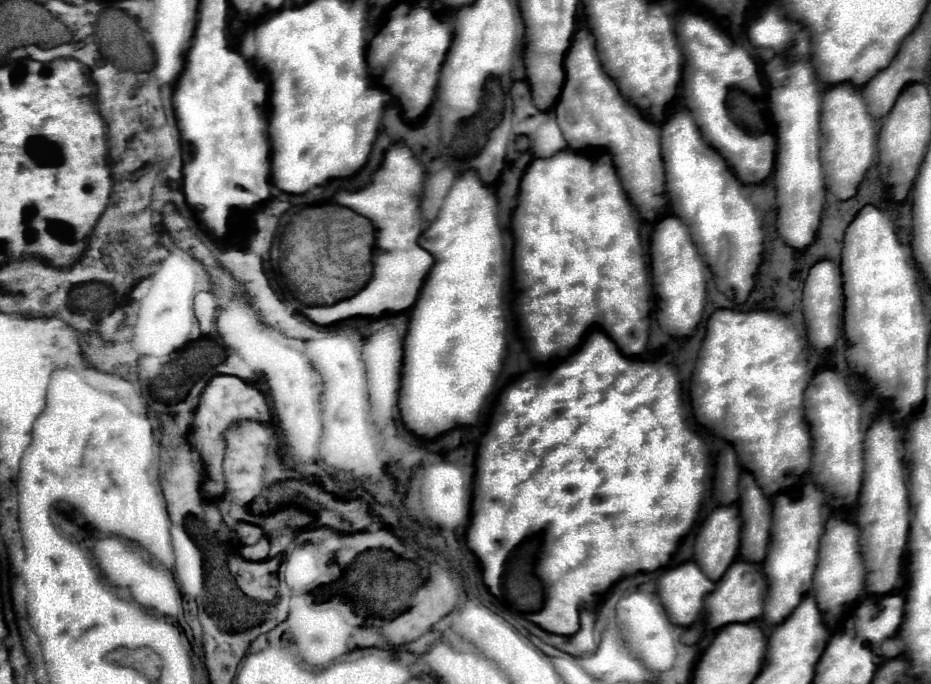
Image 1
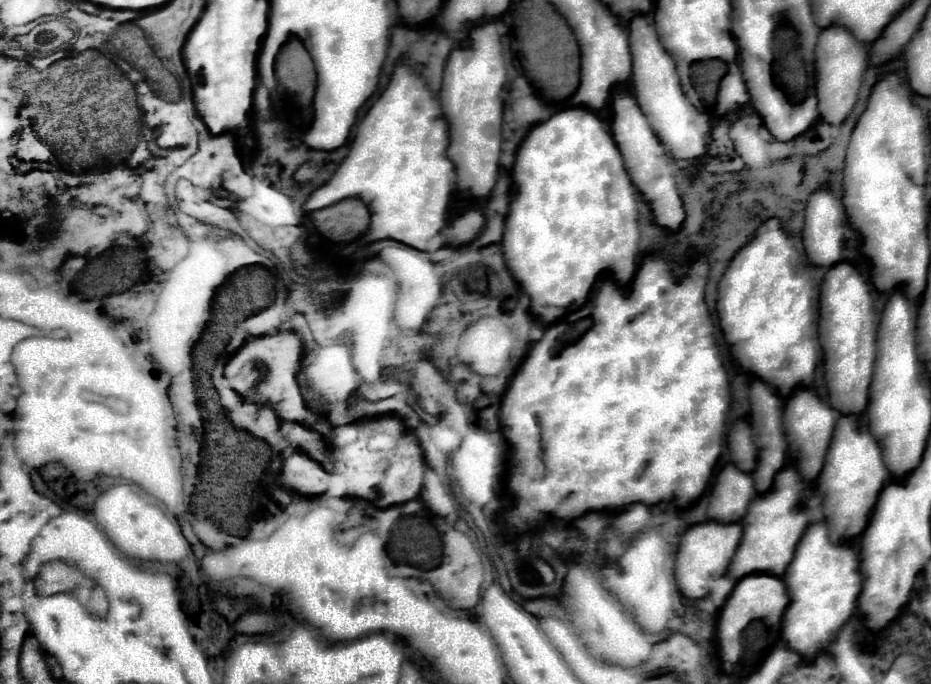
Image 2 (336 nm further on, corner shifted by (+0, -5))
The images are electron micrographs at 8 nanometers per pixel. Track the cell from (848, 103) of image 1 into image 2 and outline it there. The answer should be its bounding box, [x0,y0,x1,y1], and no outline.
[816,27,868,125]

